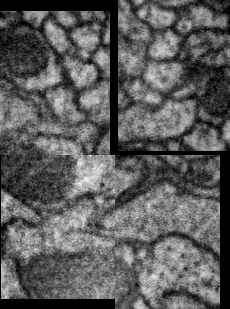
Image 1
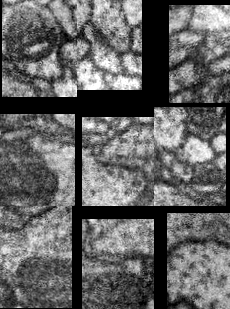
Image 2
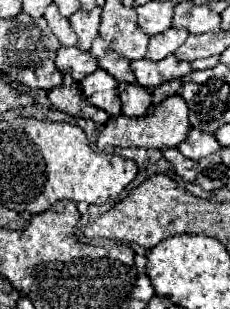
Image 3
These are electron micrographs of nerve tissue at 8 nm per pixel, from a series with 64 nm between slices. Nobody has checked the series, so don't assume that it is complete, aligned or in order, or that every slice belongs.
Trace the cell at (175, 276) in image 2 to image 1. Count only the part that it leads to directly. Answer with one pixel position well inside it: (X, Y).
(176, 265)

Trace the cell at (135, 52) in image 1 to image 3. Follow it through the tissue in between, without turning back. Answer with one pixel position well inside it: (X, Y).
(120, 68)

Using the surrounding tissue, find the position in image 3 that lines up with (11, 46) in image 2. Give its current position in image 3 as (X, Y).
(9, 57)

